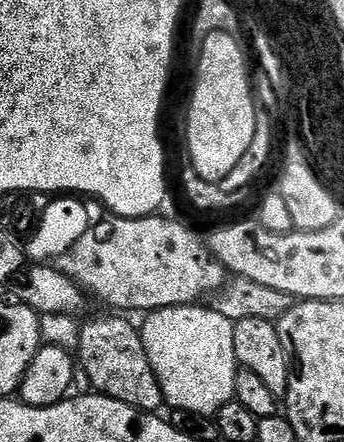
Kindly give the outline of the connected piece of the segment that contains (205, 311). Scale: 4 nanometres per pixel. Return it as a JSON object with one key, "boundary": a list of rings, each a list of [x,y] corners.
{"boundary":[[[210,305],[165,307],[149,312],[143,319],[140,330],[144,353],[152,361],[152,373],[156,373],[163,400],[176,411],[217,416],[219,409],[234,399],[239,368],[234,322]]]}

